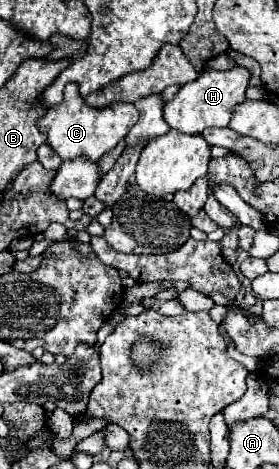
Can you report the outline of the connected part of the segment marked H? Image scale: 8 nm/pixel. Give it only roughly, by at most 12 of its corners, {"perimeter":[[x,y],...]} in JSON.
{"perimeter":[[241,66],[207,68],[163,106],[185,134],[229,124],[247,100]]}

